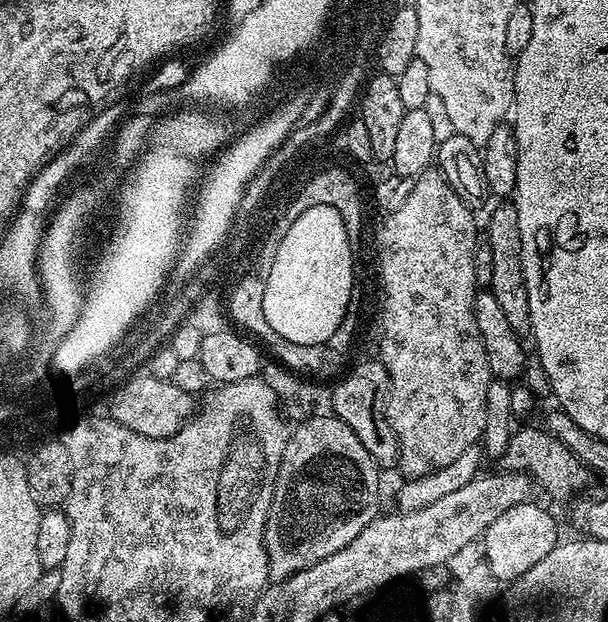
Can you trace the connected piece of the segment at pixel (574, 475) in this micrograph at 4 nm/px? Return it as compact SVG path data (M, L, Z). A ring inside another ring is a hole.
M520 426L513 431L506 450L498 458L499 467L505 472L522 472L531 476L539 487L541 484L556 500L564 500L567 496L575 497L583 493L590 479L588 467L543 427L524 427L528 426Z

